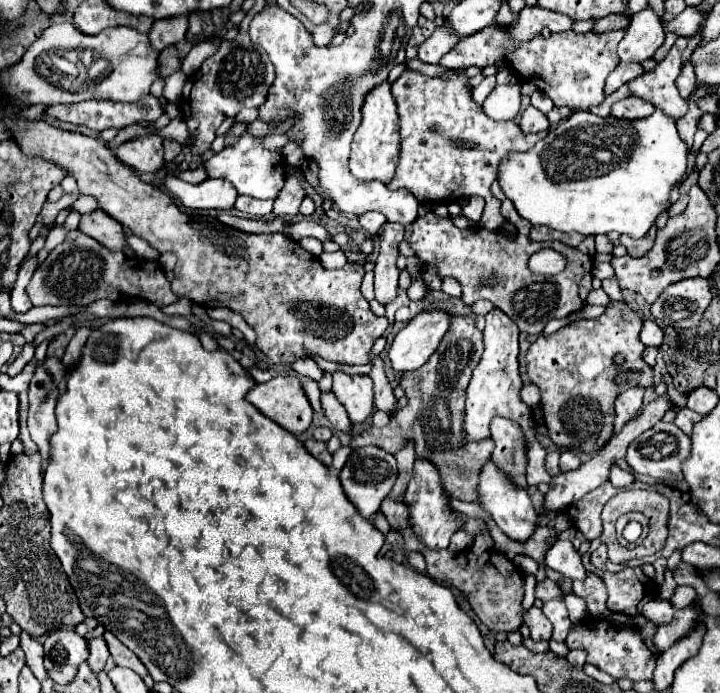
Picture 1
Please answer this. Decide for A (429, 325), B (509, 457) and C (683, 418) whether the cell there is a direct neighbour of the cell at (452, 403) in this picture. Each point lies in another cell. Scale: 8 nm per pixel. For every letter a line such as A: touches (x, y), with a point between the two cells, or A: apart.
A: touches (433, 351)
B: touches (493, 447)
C: apart

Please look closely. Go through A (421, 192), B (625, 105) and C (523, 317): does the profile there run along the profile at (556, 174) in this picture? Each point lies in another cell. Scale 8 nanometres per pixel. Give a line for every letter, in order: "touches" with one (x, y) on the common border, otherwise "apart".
A: touches (517, 151)
B: touches (632, 119)
C: touches (518, 212)

